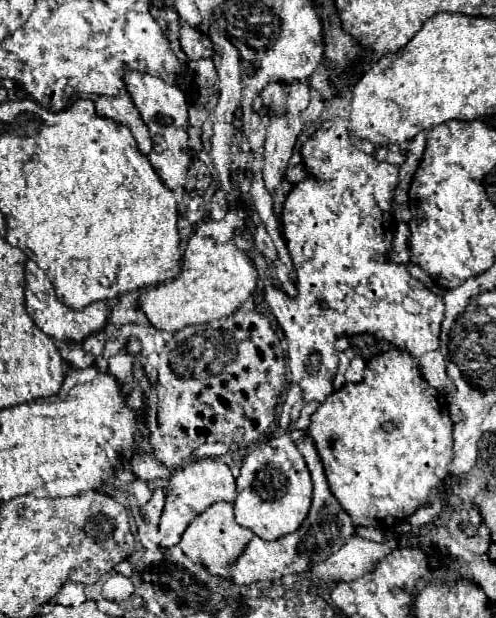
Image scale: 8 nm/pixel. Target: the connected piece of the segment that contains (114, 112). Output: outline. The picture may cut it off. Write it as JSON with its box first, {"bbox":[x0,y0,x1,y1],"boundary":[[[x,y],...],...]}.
{"bbox":[95,96,151,154],"boundary":[[[97,96],[95,100],[95,114],[97,116],[103,116],[103,118],[109,118],[117,124],[125,124],[135,142],[137,142],[137,148],[141,154],[149,154],[151,150],[151,138],[149,138],[149,132],[147,128],[143,126],[143,122],[139,120],[135,108],[131,106],[129,98],[127,96],[117,96],[117,98],[105,98],[105,96]]]}

